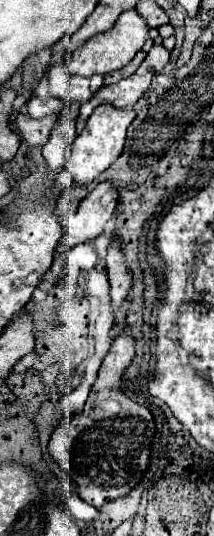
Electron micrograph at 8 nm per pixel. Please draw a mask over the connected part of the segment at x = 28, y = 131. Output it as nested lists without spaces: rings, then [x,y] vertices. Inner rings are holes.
[[[18,114],[16,118],[16,124],[18,124],[18,130],[22,132],[24,140],[30,144],[30,146],[44,146],[48,136],[50,136],[50,130],[56,122],[56,116],[52,114],[50,118],[30,118],[28,114]]]

